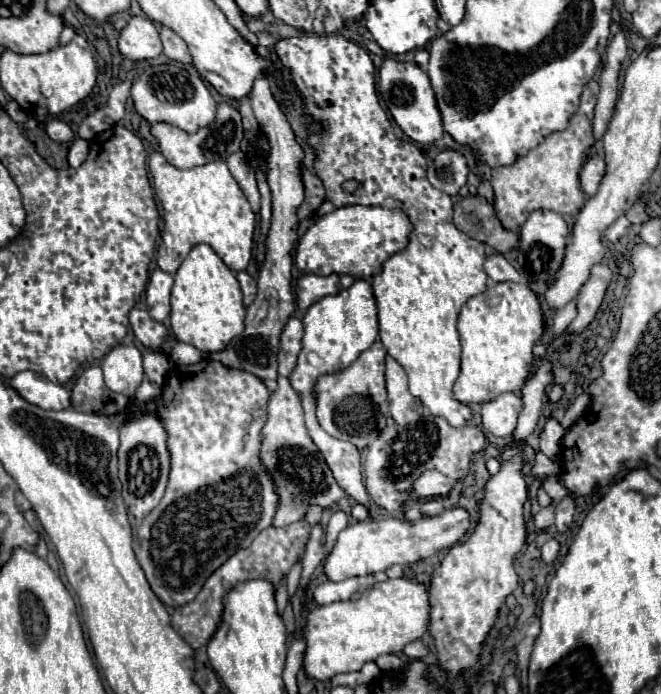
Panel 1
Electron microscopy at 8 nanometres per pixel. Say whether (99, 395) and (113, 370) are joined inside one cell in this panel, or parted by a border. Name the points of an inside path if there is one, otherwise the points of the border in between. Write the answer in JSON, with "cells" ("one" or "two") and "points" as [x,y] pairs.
{"cells":"two","points":[[99,365],[103,371],[105,386],[115,394],[125,395],[132,401]]}

